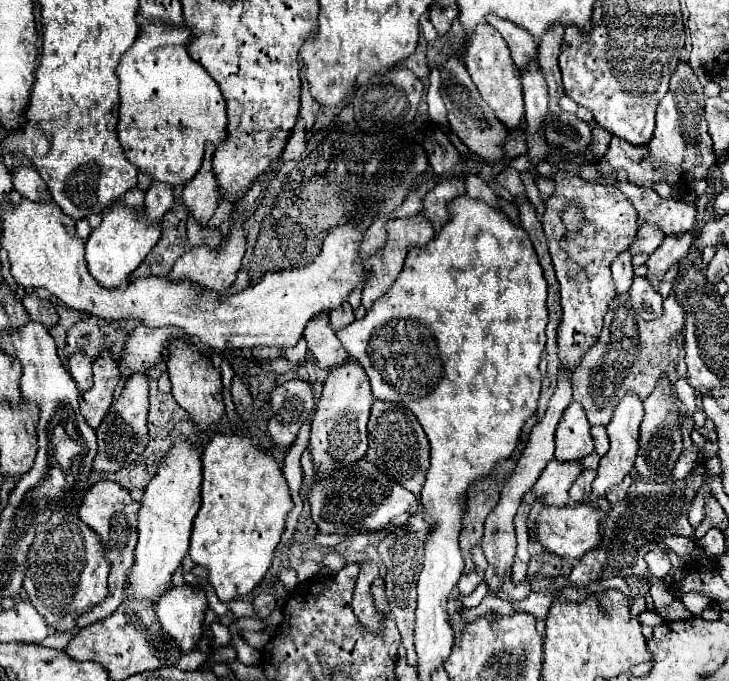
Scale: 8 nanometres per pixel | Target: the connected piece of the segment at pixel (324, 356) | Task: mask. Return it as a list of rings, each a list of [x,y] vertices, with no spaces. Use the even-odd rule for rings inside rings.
[[[322,314],[322,318],[314,318],[314,322],[310,322],[310,326],[306,328],[304,338],[308,342],[308,350],[318,360],[318,366],[322,370],[330,372],[332,368],[348,360],[348,352],[342,348],[340,340],[328,324],[328,314]]]

